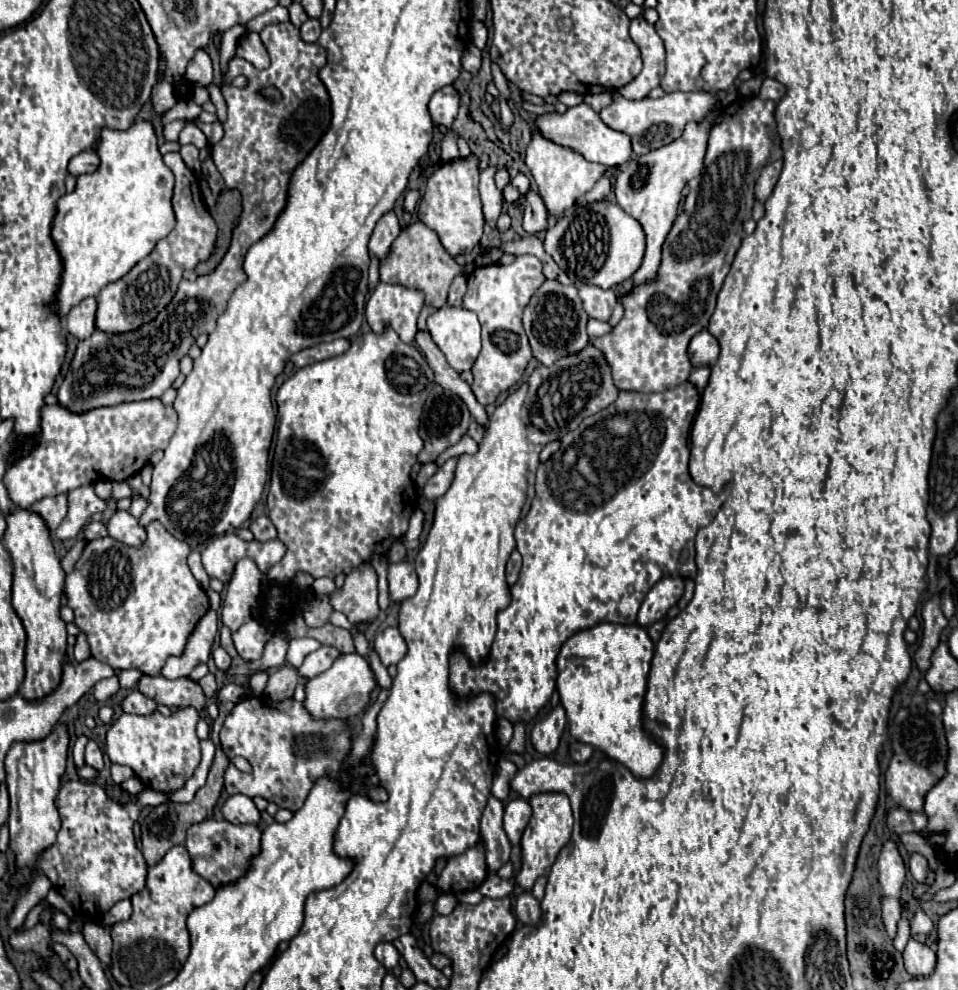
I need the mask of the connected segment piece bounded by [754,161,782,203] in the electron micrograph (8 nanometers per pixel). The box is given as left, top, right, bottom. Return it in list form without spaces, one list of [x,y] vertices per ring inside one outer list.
[[[782,161],[768,163],[768,165],[762,169],[762,173],[760,173],[758,181],[756,181],[756,189],[754,189],[756,201],[764,203],[764,201],[770,197],[770,193],[774,191],[774,185],[776,185],[776,181],[778,181],[780,169],[782,169]]]

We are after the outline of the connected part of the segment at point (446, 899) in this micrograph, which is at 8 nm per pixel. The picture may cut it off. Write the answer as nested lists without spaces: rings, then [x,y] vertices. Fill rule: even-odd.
[[[440,895],[438,899],[436,899],[436,911],[440,913],[440,915],[450,915],[452,911],[454,911],[454,907],[456,907],[456,897],[454,895]]]

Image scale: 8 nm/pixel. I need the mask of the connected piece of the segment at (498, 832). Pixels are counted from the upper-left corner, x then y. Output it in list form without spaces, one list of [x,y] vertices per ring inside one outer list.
[[[490,795],[480,823],[490,873],[496,873],[504,863],[510,861],[510,841],[502,829],[502,815],[504,815],[502,801]]]

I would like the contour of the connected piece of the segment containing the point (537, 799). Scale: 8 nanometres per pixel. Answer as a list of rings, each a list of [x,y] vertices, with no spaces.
[[[540,793],[540,795],[532,795],[530,799],[532,805],[532,817],[528,827],[524,829],[520,847],[522,847],[522,867],[520,873],[516,877],[516,883],[524,889],[530,891],[534,881],[540,875],[548,875],[548,871],[552,869],[560,849],[570,841],[572,835],[572,809],[570,809],[570,801],[564,793]]]

